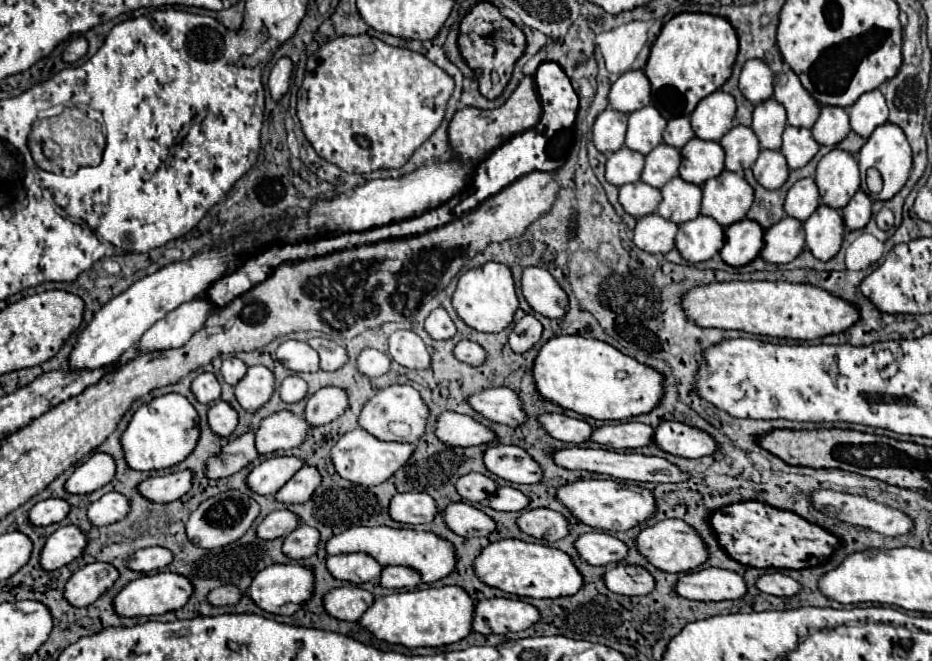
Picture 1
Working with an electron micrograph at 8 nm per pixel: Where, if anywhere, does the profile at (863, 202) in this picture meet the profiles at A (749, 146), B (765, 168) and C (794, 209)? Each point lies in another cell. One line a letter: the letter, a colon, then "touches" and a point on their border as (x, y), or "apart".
A: apart
B: apart
C: apart

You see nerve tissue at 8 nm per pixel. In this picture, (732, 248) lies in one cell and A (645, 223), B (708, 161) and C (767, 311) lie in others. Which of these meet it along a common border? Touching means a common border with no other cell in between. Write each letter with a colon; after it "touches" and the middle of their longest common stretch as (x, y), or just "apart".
A: apart
B: apart
C: apart

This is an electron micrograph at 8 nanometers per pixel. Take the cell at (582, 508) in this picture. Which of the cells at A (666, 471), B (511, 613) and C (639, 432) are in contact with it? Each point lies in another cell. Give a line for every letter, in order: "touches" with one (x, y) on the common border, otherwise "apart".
A: touches (625, 480)
B: apart
C: apart

